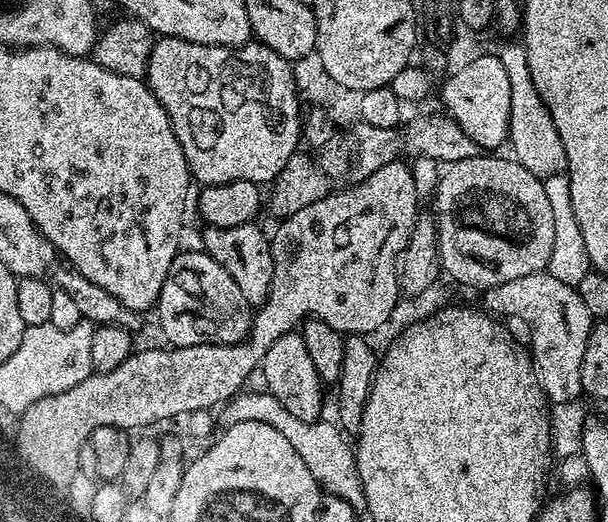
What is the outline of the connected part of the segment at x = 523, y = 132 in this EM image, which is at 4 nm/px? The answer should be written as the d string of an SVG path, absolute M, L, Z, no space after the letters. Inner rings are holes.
M521 43L506 44L500 49L504 62L504 70L508 74L508 87L512 89L512 114L510 115L510 135L508 148L511 148L513 159L517 160L524 170L532 170L540 178L556 176L567 171L564 142L560 142L560 134L556 134L556 122L552 122L552 114L548 114L548 106L536 94L536 86L532 82L532 74L528 70L526 50Z

